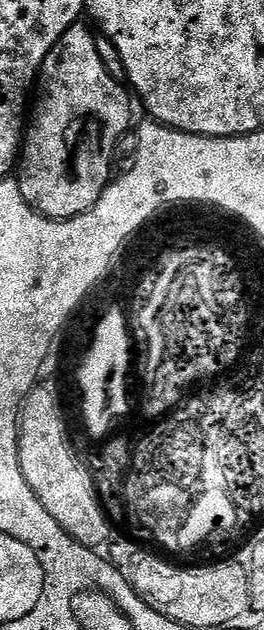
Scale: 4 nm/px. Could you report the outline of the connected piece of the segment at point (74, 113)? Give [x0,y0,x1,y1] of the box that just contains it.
[17,22,132,220]

